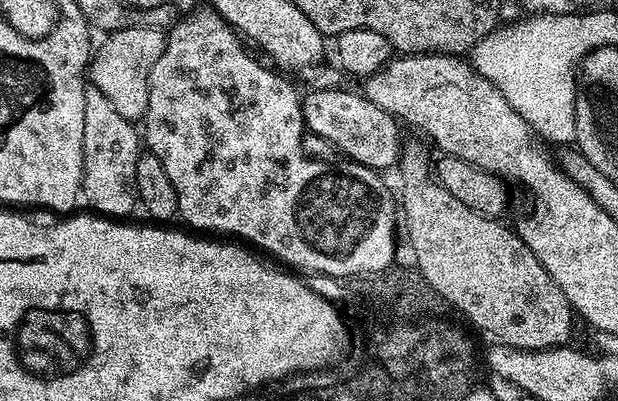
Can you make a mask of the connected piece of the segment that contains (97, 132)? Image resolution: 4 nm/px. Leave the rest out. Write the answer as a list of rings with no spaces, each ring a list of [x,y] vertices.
[[[93,86],[85,87],[82,102],[82,154],[84,182],[82,196],[89,209],[108,218],[128,218],[138,204],[134,170],[142,151],[142,136],[137,125],[122,118],[109,104],[109,99]]]

